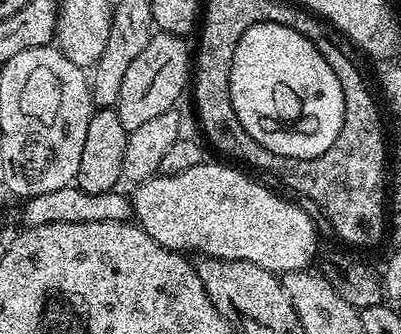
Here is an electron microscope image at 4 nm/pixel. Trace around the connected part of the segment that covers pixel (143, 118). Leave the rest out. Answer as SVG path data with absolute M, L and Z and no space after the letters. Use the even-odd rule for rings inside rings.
M156 32L151 35L149 45L137 56L137 60L129 64L117 103L121 124L127 131L161 116L161 112L176 109L175 101L182 96L186 86L188 89L193 78L193 54L183 42L186 41L180 35Z

